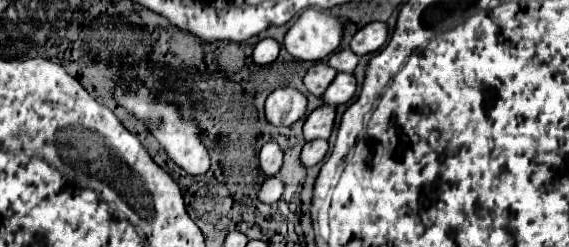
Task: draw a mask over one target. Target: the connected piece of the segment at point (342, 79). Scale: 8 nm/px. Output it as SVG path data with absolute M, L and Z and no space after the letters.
M337 74L335 80L329 84L329 88L323 92L323 102L329 106L337 106L337 104L345 104L353 98L357 88L357 82L353 78L353 74Z

